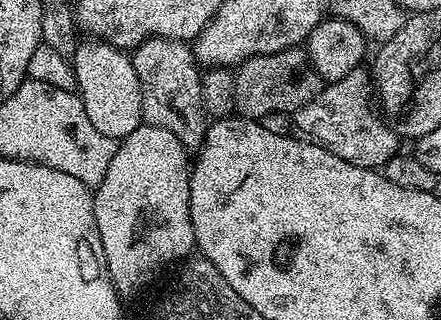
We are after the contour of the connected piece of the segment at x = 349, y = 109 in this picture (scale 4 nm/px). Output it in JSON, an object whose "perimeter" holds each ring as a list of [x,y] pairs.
{"perimeter":[[[360,68],[349,72],[339,82],[324,85],[323,91],[309,104],[296,110],[293,126],[298,137],[324,146],[330,154],[335,154],[354,166],[363,166],[366,170],[382,168],[400,149],[401,139],[374,105],[367,103],[367,89],[373,86],[373,78],[366,69]]]}

